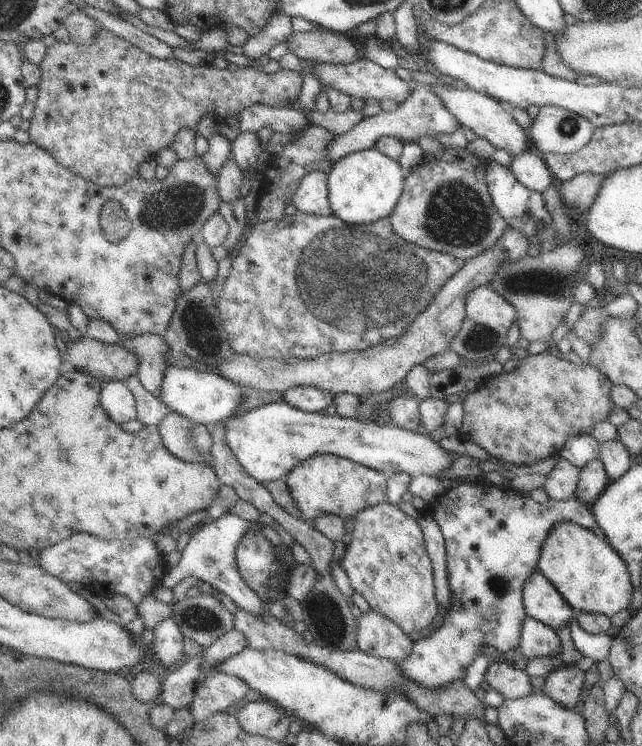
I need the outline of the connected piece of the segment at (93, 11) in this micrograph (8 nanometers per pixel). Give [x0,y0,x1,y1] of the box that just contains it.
[80,3,177,60]

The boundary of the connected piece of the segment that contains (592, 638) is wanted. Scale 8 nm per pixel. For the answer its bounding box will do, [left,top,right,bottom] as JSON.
[570,616,614,663]

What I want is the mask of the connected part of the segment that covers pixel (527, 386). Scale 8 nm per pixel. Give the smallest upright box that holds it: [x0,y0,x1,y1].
[459,353,614,466]

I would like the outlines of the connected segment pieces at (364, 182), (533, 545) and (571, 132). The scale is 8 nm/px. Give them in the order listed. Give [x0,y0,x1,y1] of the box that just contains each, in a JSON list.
[[328,147,406,225],[398,479,603,692],[527,105,595,154]]

